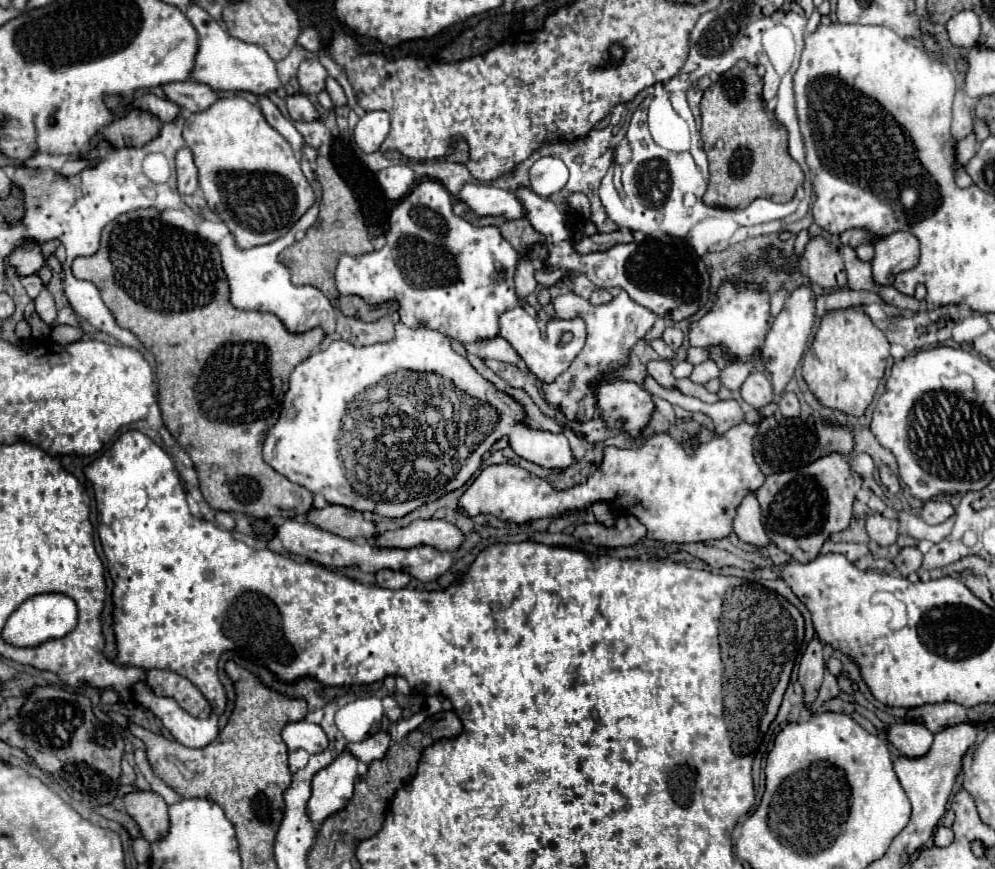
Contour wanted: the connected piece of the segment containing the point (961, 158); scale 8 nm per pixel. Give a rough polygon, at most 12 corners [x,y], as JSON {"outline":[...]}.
{"outline":[[974,134],[956,144],[958,162],[964,164],[976,152]]}

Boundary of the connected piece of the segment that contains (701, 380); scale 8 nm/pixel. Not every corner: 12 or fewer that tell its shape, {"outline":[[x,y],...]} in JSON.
{"outline":[[714,360],[694,366],[690,380],[706,384],[722,370]]}

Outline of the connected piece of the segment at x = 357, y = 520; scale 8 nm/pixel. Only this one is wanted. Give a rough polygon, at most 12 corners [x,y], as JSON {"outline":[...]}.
{"outline":[[346,506],[312,508],[308,522],[350,540],[378,534],[372,522]]}

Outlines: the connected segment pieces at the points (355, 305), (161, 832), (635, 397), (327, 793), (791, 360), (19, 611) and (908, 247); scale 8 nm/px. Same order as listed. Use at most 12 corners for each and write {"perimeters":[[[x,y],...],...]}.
{"perimeters":[[[318,154],[320,216],[280,254],[292,284],[316,286],[346,316],[374,322],[388,306],[338,296],[340,254],[372,252],[362,212]],[[156,792],[124,796],[146,842],[168,836],[168,806]],[[618,376],[598,382],[598,410],[610,428],[638,436],[650,392]],[[344,750],[316,772],[310,820],[324,822],[352,798],[358,758]],[[788,296],[762,348],[774,396],[794,376],[814,322],[814,298]],[[38,594],[12,612],[10,644],[66,636],[78,622],[70,596]],[[892,232],[876,240],[874,280],[894,284],[918,264],[918,238]]]}

